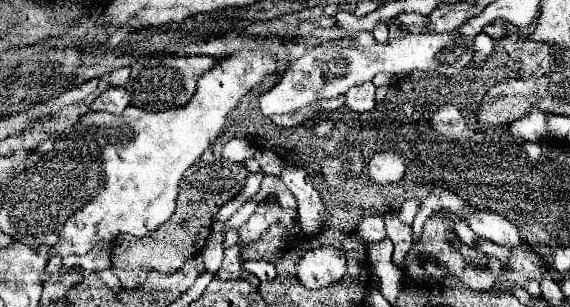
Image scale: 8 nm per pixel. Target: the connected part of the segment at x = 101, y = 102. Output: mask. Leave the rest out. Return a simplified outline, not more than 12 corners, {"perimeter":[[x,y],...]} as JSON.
{"perimeter":[[110,87],[92,101],[92,111],[122,115],[130,95]]}

